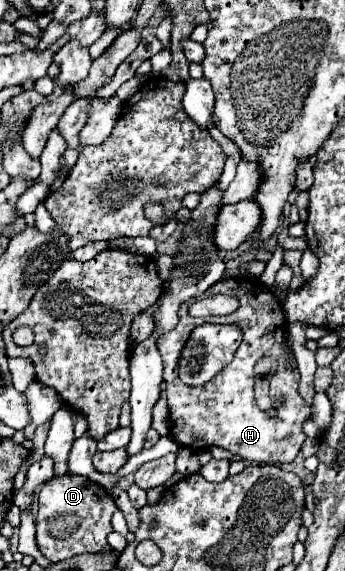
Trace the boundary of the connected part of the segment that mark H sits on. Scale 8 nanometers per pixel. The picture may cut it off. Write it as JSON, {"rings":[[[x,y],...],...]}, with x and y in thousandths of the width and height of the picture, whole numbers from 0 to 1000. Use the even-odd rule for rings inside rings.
{"rings":[[[719,487],[638,490],[559,525],[583,525],[635,513],[678,515],[696,525],[696,539],[649,557],[557,557],[545,550],[551,529],[533,529],[516,543],[510,574],[475,581],[452,595],[458,616],[475,630],[475,669],[481,669],[481,694],[487,694],[487,715],[493,715],[493,760],[522,781],[545,781],[562,788],[591,788],[620,778],[620,781],[655,785],[661,792],[672,792],[701,806],[742,809],[742,813],[846,809],[887,767],[875,760],[875,739],[899,732],[899,718],[881,711],[881,701],[864,690],[870,655],[858,648],[858,634],[846,630],[841,644],[823,634],[829,557],[817,546],[817,532],[777,504],[759,501],[754,490],[719,490]],[[586,564],[690,567],[707,581],[707,595],[684,613],[678,630],[632,658],[620,658],[597,676],[551,680],[551,676],[533,676],[516,662],[516,648],[510,648],[516,616],[528,613],[528,602],[539,599],[539,588],[551,588],[557,574]],[[765,623],[788,623],[806,630],[806,648],[783,669],[783,694],[794,701],[794,711],[806,711],[800,732],[783,732],[736,704],[736,641]],[[800,690],[817,690],[823,704],[806,704]]]}

